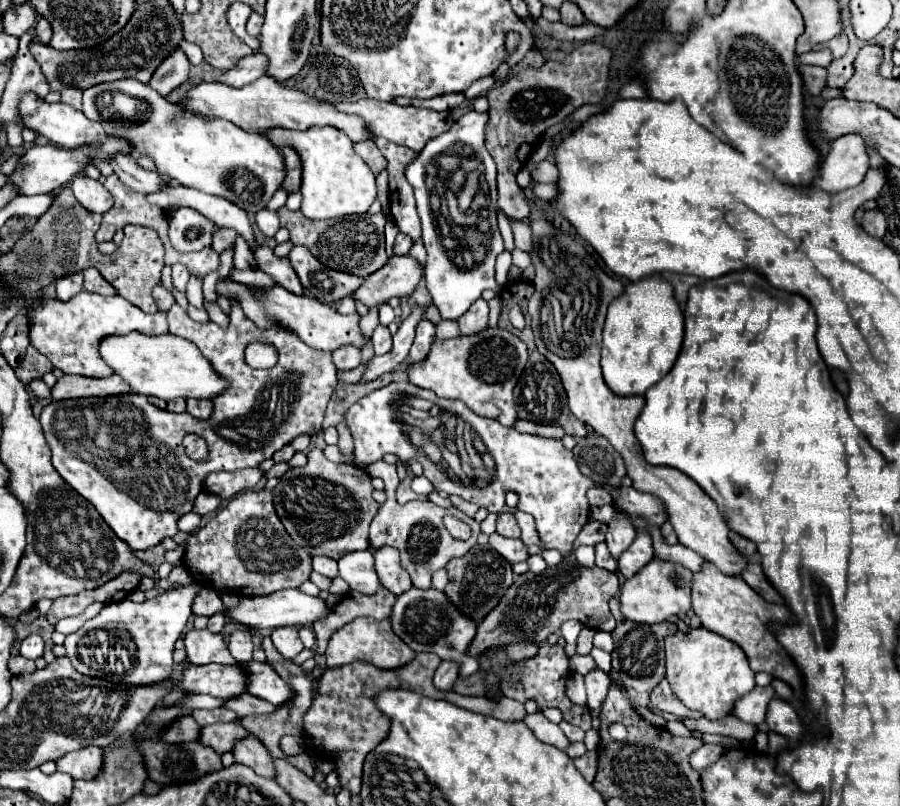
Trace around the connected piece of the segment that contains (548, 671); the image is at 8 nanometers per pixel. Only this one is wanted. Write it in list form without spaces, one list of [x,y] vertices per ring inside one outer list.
[[[544,643],[540,647],[540,653],[537,653],[535,657],[516,661],[510,665],[510,669],[518,669],[521,679],[516,687],[512,687],[508,679],[504,679],[502,682],[504,696],[512,697],[512,699],[516,699],[520,703],[526,703],[528,699],[534,699],[538,703],[538,709],[556,707],[556,709],[562,711],[564,721],[568,721],[572,725],[578,725],[584,731],[592,729],[592,717],[590,717],[588,707],[586,705],[576,705],[566,697],[566,679],[570,675],[570,669],[568,669],[568,657],[566,657],[566,653],[564,653],[564,649],[560,645]]]

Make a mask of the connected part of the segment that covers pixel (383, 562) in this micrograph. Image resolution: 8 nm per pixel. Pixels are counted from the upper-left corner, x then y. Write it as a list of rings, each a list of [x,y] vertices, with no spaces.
[[[384,547],[374,553],[374,567],[380,577],[382,587],[392,591],[394,595],[406,593],[412,587],[412,581],[404,569],[400,569],[400,553],[394,547]]]

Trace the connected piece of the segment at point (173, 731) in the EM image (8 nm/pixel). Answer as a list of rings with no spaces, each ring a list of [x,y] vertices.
[[[184,717],[182,721],[178,719],[172,727],[166,729],[162,739],[166,743],[188,743],[188,741],[198,741],[200,737],[200,725],[192,717]]]

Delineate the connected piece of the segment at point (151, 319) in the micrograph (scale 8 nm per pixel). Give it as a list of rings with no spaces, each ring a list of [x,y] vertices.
[[[82,291],[70,301],[58,299],[44,299],[44,303],[36,309],[28,309],[30,317],[30,343],[46,355],[52,365],[70,375],[84,375],[84,377],[110,377],[114,371],[102,361],[98,353],[98,345],[104,337],[110,335],[128,335],[132,331],[144,335],[164,335],[168,333],[166,313],[142,313],[136,305],[128,303],[120,295],[104,297],[96,293]]]

